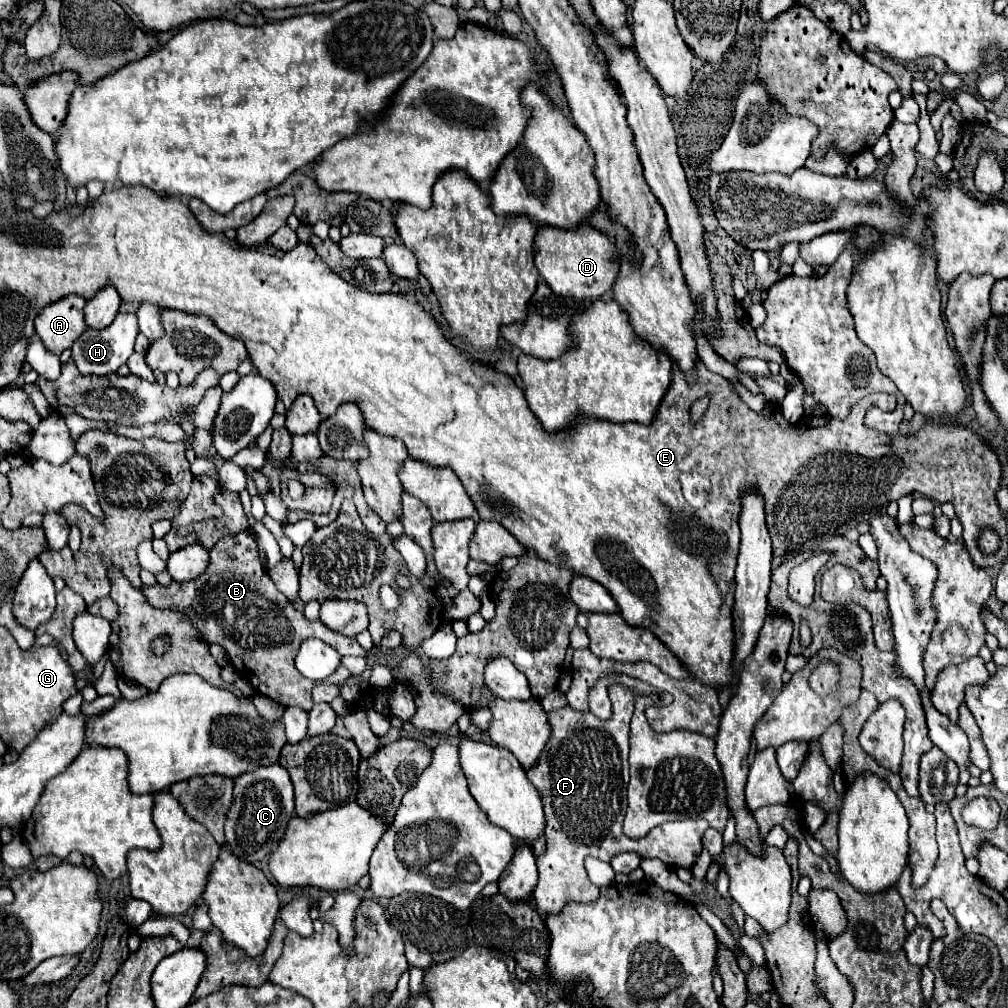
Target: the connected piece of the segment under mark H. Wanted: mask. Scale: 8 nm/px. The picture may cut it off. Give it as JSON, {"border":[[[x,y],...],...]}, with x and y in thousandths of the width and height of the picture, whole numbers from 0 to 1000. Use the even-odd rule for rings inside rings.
{"border":[[[117,313],[113,320],[105,326],[87,326],[75,340],[71,342],[71,356],[79,364],[83,372],[109,372],[115,370],[119,362],[127,358],[127,354],[133,350],[133,338],[137,334],[137,316],[135,313]]]}

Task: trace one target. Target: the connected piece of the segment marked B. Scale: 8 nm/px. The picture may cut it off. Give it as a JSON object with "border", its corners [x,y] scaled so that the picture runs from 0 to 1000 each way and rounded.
{"border":[[[238,527],[234,533],[226,531],[208,545],[204,570],[167,582],[143,582],[143,588],[153,602],[167,602],[188,610],[206,638],[216,638],[224,644],[228,658],[248,676],[252,686],[276,695],[280,701],[298,699],[304,705],[310,703],[310,682],[313,678],[308,678],[308,674],[300,672],[292,662],[292,652],[302,634],[315,632],[329,640],[337,650],[365,650],[351,632],[337,630],[321,622],[319,616],[308,618],[300,606],[294,606],[292,600],[284,596],[284,590],[274,584],[258,559],[256,541],[246,527]]]}

